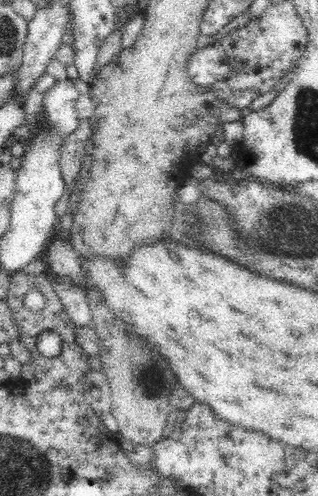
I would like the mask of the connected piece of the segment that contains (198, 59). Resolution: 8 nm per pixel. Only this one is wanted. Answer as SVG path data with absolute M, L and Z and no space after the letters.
M221 43L200 47L189 58L187 73L194 84L211 87L217 81L226 80L230 74L229 56Z

